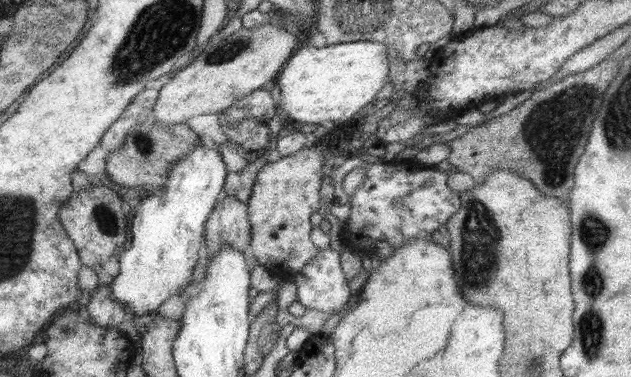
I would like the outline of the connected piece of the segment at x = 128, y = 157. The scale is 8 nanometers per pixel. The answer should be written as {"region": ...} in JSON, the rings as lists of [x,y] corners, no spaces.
{"region":[[[152,118],[146,119],[127,133],[121,149],[106,154],[104,173],[110,181],[127,188],[138,186],[156,190],[166,184],[169,168],[195,149],[197,143],[200,143],[200,138],[185,123],[161,125]]]}

